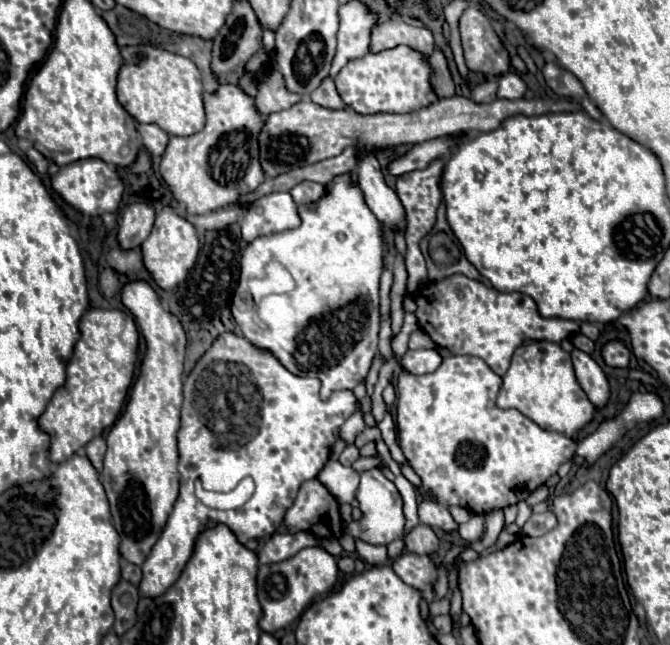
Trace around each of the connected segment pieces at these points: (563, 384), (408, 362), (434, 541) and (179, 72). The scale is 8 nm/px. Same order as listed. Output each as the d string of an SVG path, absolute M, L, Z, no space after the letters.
M532 342L520 346L510 362L508 372L502 378L502 388L498 394L498 408L516 408L540 428L556 430L566 436L578 434L594 416L594 404L588 400L586 392L580 388L570 354L554 342Z
M406 350L406 354L400 360L400 366L404 372L410 374L428 374L434 372L440 366L442 358L436 350Z
M418 524L404 536L406 550L412 554L434 554L438 550L438 536L426 524Z
M124 46L118 74L118 96L126 112L140 124L158 124L170 136L190 136L204 128L202 80L192 60L156 46Z

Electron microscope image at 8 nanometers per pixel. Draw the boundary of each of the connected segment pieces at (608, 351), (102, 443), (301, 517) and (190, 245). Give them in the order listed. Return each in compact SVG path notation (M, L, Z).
M620 338L608 340L602 346L602 360L606 366L612 368L626 368L630 362L630 350L626 348L626 344Z
M96 436L94 440L90 440L90 442L84 446L84 450L86 450L90 462L94 464L94 468L100 470L100 468L102 468L102 458L104 458L104 454L106 454L106 440L104 440L104 436Z
M314 478L302 484L294 506L286 512L288 532L312 532L320 538L340 538L342 520L336 498Z
M164 206L156 214L156 222L154 222L150 236L142 244L144 266L154 276L154 280L160 288L172 290L178 282L182 282L186 278L188 270L194 266L194 262L198 258L198 248L200 248L200 242L196 236L196 228L176 208Z

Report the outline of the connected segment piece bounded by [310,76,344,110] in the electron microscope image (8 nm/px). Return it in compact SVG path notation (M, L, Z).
M326 76L326 80L322 80L322 84L310 94L310 100L324 108L332 108L332 110L344 108L344 102L342 102L342 98L334 86L334 80L330 76Z

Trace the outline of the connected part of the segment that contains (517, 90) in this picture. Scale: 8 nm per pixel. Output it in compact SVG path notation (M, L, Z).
M506 72L498 78L498 98L508 98L508 100L522 98L526 88L528 88L526 82L516 72Z

